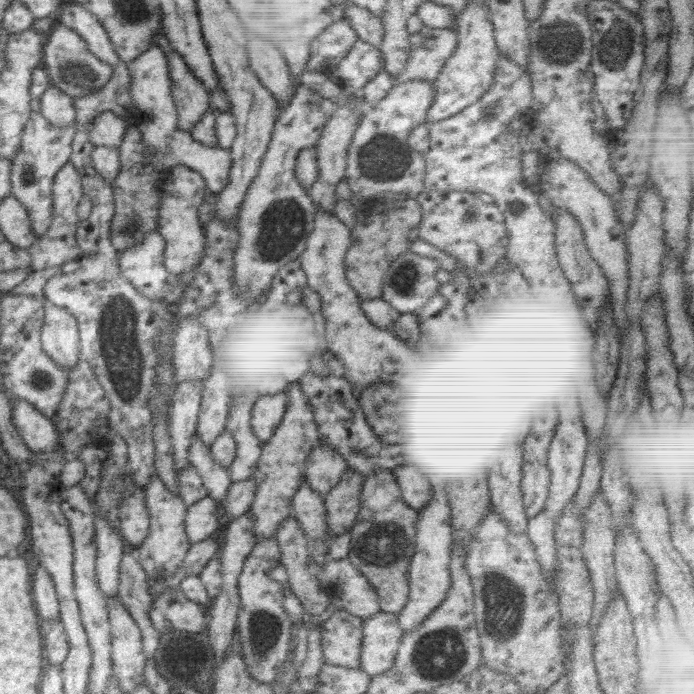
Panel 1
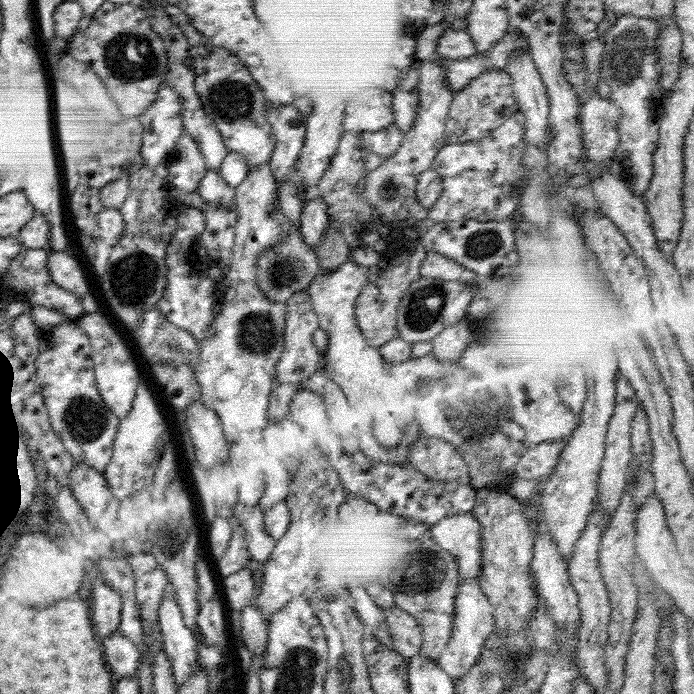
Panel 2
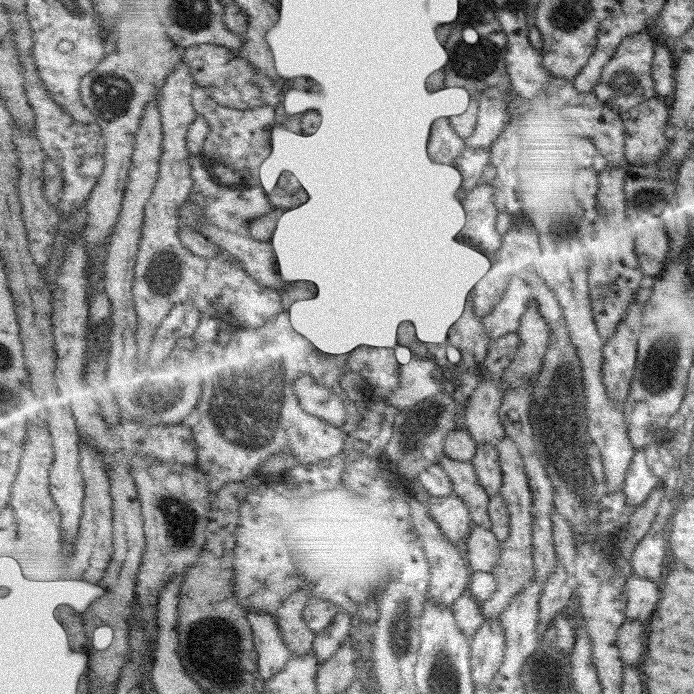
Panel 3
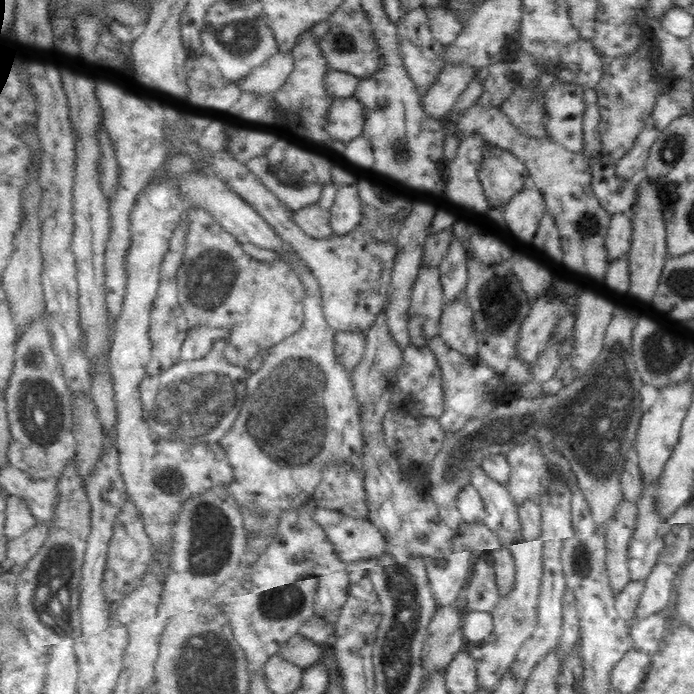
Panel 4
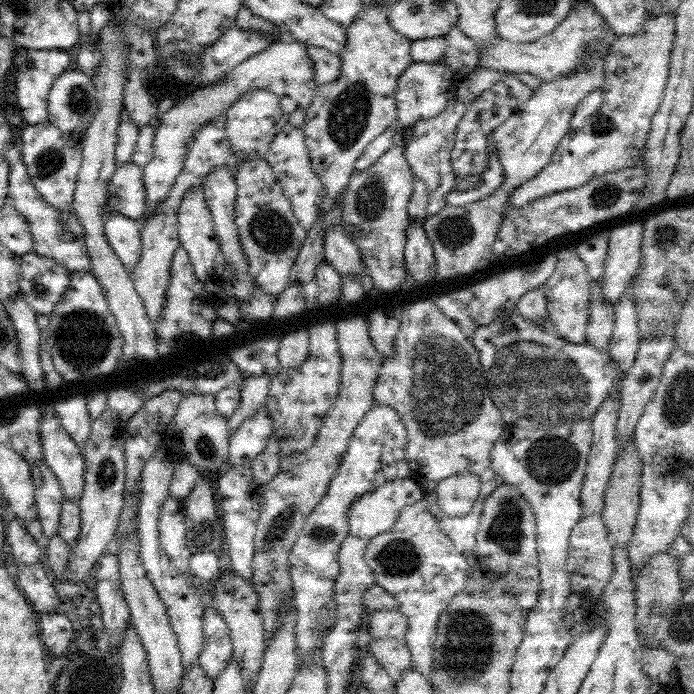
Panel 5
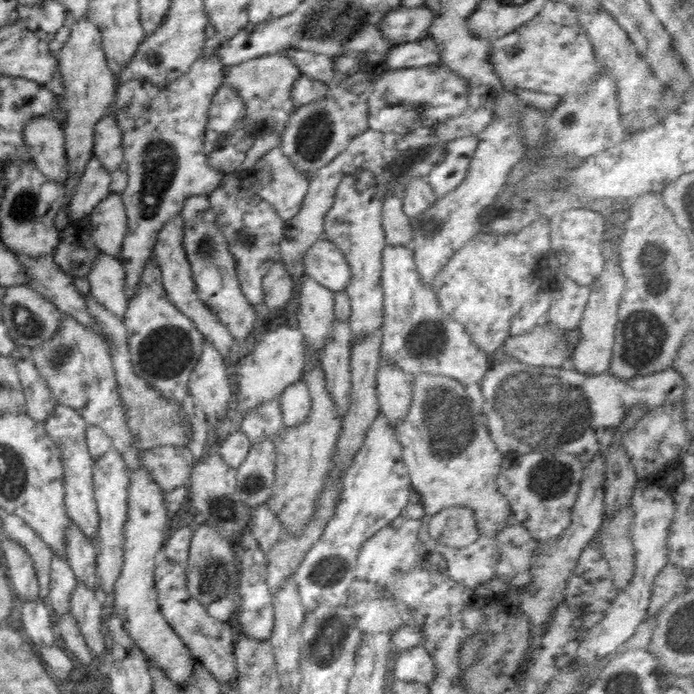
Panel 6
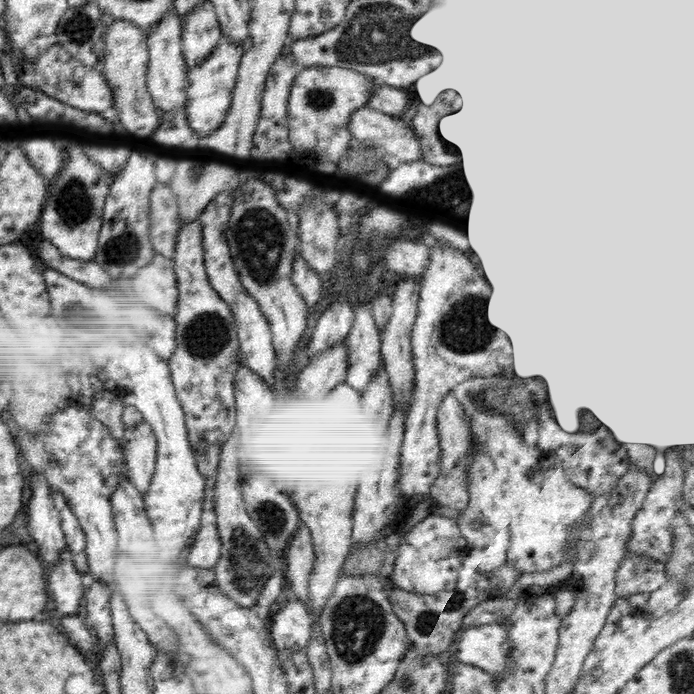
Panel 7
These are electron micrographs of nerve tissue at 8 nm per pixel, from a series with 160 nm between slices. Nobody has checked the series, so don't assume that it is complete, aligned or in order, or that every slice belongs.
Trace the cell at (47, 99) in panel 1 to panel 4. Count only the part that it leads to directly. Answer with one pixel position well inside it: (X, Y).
(689, 220)

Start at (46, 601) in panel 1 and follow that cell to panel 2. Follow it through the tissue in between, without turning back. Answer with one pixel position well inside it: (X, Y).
(108, 606)

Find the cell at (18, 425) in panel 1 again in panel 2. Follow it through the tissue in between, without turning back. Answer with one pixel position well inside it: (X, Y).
(89, 485)

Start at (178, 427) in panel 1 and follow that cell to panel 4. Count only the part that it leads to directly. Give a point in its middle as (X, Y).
(514, 617)

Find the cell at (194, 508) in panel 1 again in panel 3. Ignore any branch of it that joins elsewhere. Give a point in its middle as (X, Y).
(464, 485)

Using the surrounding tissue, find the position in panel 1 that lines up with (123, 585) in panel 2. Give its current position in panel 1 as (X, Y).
(57, 550)

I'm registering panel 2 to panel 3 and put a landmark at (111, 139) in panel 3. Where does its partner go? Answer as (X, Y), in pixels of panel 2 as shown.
(604, 164)

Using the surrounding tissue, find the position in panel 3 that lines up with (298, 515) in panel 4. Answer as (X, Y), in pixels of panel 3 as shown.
(262, 499)

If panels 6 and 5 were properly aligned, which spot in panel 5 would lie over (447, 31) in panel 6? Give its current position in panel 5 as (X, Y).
(481, 24)

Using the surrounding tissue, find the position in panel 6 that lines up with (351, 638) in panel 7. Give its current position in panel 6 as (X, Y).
(316, 643)

